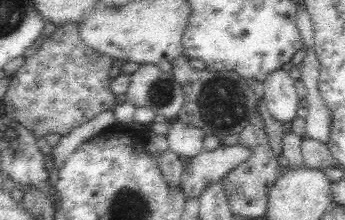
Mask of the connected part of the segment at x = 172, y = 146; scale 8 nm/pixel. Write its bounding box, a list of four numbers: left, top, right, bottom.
[165,121,206,158]

